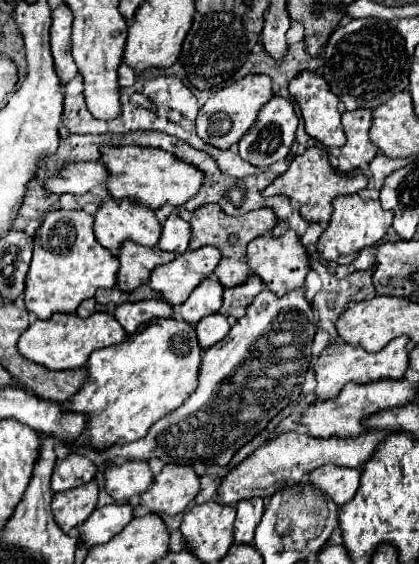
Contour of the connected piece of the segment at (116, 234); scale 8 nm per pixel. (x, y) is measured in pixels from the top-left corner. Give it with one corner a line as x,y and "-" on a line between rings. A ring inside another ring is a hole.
109,199
95,215
95,237
103,247
117,255
125,241
133,241
143,247
155,247
161,237
161,225
149,207
135,205
129,199

